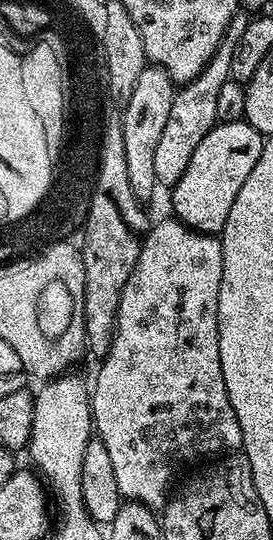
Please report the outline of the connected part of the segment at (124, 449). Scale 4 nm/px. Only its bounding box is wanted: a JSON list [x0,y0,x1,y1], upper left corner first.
[89,218,243,510]

